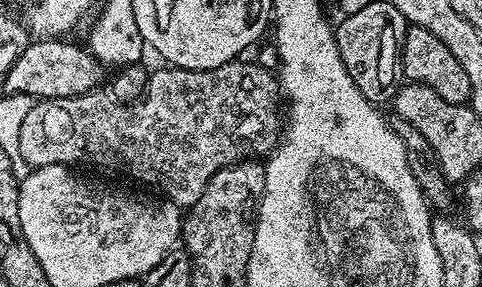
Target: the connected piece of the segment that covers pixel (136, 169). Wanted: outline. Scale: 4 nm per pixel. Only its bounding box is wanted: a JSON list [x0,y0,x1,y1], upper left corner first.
[19,61,279,209]

